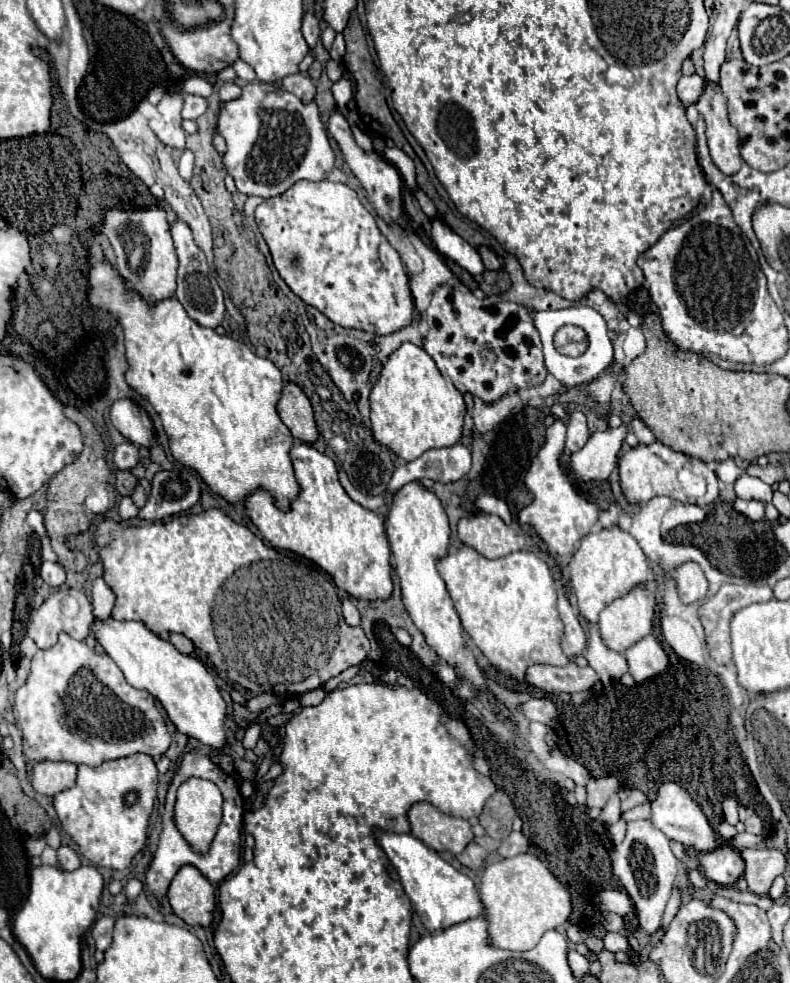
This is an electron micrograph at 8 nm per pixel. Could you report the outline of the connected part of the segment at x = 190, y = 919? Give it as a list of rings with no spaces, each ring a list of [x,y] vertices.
[[[184,866],[176,874],[168,888],[168,902],[174,914],[190,926],[206,928],[214,920],[214,888],[194,866]]]

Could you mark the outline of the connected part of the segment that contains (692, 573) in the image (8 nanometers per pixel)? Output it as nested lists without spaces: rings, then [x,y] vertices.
[[[684,562],[672,570],[668,570],[668,578],[676,580],[676,590],[684,604],[696,604],[706,598],[708,580],[698,562]]]

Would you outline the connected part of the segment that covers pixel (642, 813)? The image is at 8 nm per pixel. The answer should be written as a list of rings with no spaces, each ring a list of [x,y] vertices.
[[[646,800],[644,804],[632,808],[632,810],[626,812],[624,816],[626,816],[626,820],[632,820],[632,818],[650,818],[650,802]]]

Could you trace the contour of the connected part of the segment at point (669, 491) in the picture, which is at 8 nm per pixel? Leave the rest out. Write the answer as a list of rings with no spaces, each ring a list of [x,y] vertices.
[[[658,440],[652,444],[638,444],[636,448],[622,452],[618,458],[618,474],[622,494],[632,506],[648,502],[654,496],[668,496],[682,504],[708,506],[718,498],[720,490],[718,478],[706,462],[692,458],[684,452],[676,452]]]

